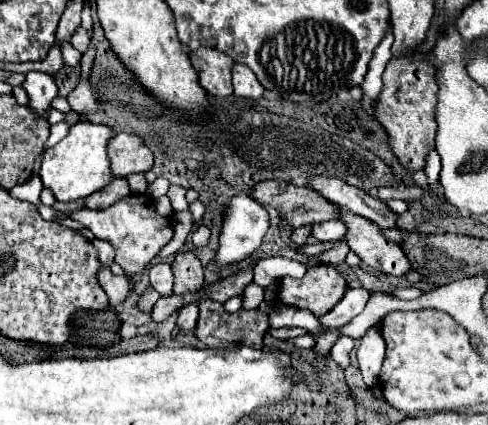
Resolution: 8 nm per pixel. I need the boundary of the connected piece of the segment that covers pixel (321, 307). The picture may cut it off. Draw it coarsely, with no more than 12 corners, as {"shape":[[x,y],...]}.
{"shape":[[334,266],[282,278],[278,302],[322,316],[346,292]]}

